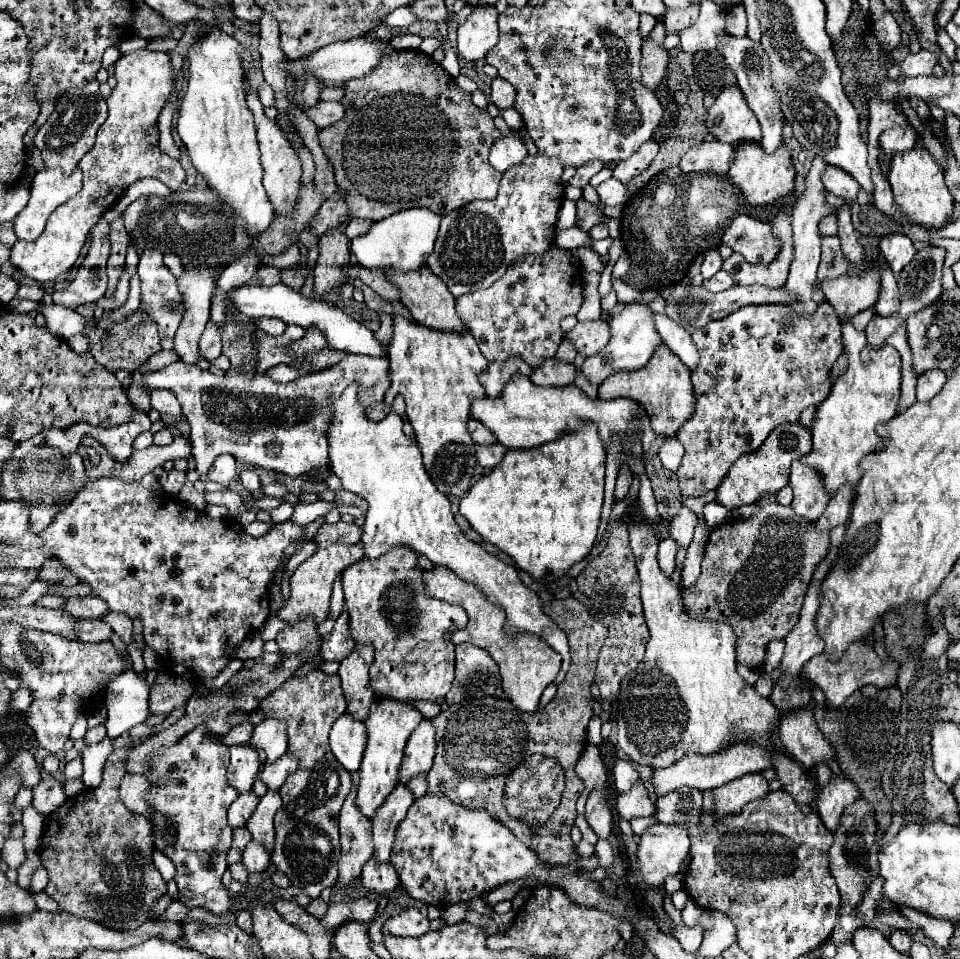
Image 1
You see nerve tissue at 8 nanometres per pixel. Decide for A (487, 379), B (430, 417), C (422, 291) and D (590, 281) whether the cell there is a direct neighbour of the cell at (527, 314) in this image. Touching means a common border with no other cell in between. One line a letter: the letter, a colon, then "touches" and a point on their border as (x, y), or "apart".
A: touches (514, 356)
B: touches (478, 346)
C: touches (460, 316)
D: touches (582, 293)

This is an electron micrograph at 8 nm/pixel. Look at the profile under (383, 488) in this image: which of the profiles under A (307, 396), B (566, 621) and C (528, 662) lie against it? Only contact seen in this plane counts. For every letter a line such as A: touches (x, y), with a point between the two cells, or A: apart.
A: touches (333, 413)
B: touches (566, 637)
C: touches (504, 615)

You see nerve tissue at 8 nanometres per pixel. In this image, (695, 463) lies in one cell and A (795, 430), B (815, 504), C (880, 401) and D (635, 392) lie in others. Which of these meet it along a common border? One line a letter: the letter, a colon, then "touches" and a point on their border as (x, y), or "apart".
A: touches (754, 451)
B: apart
C: touches (841, 337)
D: touches (695, 403)

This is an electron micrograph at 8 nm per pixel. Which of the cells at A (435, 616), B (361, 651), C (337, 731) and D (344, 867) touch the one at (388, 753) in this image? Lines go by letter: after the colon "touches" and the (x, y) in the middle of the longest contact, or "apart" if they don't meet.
A: touches (394, 700)
B: touches (369, 709)
C: touches (364, 746)
D: touches (355, 798)

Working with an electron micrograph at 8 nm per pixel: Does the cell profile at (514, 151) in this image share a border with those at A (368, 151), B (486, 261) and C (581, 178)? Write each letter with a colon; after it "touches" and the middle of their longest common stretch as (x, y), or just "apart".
A: touches (489, 155)
B: touches (516, 164)
C: apart

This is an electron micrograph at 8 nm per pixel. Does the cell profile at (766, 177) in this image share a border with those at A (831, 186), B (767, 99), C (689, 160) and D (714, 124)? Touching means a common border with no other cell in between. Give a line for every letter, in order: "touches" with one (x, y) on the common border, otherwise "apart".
A: apart
B: touches (768, 152)
C: touches (731, 161)
D: touches (746, 142)

